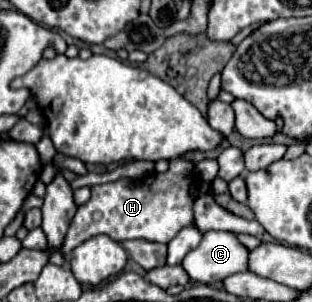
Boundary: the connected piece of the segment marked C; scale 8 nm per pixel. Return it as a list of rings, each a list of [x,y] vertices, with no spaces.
[[[205,232],[201,244],[191,250],[183,268],[193,282],[215,284],[231,274],[249,270],[249,250],[231,232]]]

